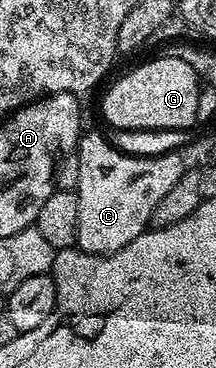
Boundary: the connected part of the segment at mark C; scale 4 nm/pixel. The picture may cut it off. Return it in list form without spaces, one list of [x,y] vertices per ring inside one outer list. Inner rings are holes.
[[[85,132],[80,138],[80,144],[75,150],[78,159],[78,183],[75,187],[76,198],[78,199],[78,239],[76,245],[84,253],[113,253],[126,243],[138,239],[150,225],[154,215],[154,207],[182,179],[186,162],[180,158],[179,152],[162,154],[159,157],[136,157],[122,153],[108,141],[103,132]]]

